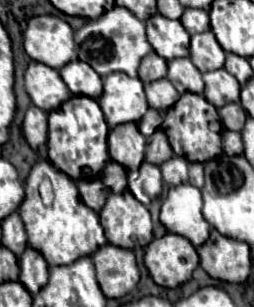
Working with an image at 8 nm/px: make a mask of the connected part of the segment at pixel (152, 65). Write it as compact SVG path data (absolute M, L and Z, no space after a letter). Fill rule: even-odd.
M149 52L143 60L141 60L141 66L139 66L139 78L141 82L153 82L153 80L159 80L159 78L165 78L167 74L167 60L165 58L159 58L155 52Z

